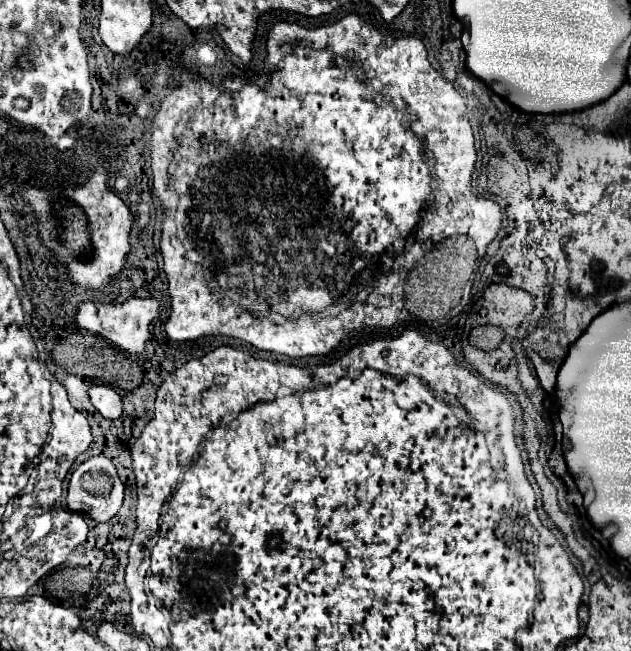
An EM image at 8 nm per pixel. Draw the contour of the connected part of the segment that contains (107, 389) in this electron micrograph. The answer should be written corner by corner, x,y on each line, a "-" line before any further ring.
91,386
89,388
89,398
91,398
91,404
107,420
117,420
123,414
121,396
111,386

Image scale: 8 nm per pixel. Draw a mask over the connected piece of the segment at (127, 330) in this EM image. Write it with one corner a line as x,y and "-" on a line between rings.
131,296
121,304
115,304
115,302
97,304
95,300
85,300
85,302
79,302
77,312
75,312
75,320
81,328
107,338
117,348
127,350
129,354
141,354
145,350
145,342
149,338
149,324
157,316
157,312
159,312
159,304
153,298
147,300
147,298

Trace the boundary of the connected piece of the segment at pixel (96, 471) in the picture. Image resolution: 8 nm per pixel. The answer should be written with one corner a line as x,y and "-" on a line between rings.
93,456
81,462
69,480
69,494
67,494
67,508
73,512
87,514
95,522
109,522
123,504
123,482
117,476
113,462
105,456

